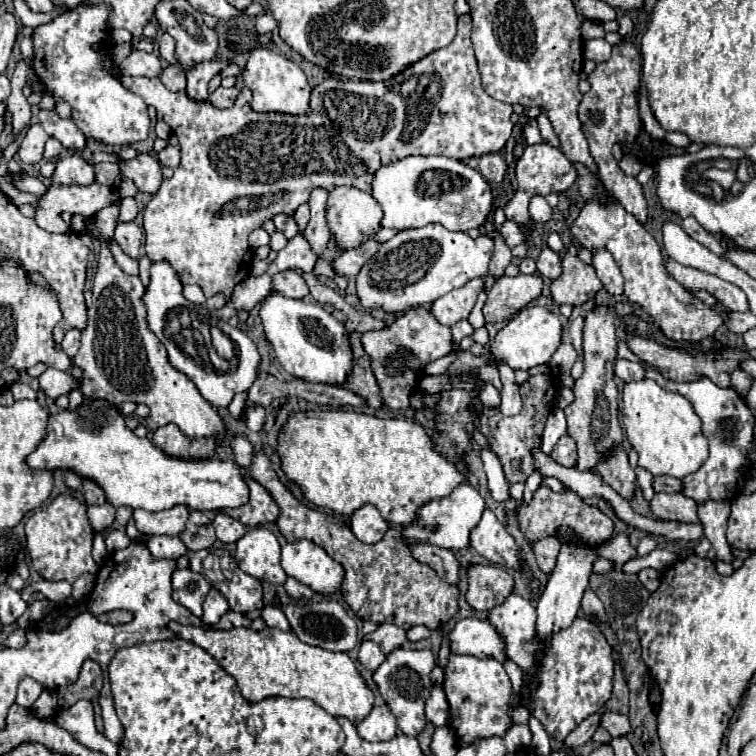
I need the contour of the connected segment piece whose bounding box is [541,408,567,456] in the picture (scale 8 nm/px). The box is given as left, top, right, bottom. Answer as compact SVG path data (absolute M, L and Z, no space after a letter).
M555 408L551 410L549 418L547 418L547 424L545 424L545 432L543 432L543 454L551 456L553 452L553 446L557 444L557 440L567 432L567 422L565 422L565 414L561 408Z

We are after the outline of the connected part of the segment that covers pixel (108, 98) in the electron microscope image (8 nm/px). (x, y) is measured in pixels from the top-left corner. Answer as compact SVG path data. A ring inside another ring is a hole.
M77 6L75 10L67 10L63 16L53 22L35 28L35 56L33 68L39 80L45 84L45 96L39 102L41 110L55 108L55 100L61 98L71 104L73 118L79 130L85 136L101 140L111 146L123 146L127 142L145 140L151 128L151 120L147 114L147 104L123 88L119 78L111 76L101 66L101 52L93 50L103 46L107 36L107 20L109 6Z

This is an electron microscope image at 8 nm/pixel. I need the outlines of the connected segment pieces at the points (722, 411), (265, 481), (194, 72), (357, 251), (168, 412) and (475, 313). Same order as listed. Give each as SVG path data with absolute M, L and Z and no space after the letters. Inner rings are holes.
M649 368L645 372L645 378L659 382L659 386L665 390L679 392L681 396L685 396L693 404L695 412L701 416L703 434L709 440L709 458L695 474L689 474L687 478L683 478L683 484L685 484L683 494L693 498L697 504L703 504L705 500L725 500L725 498L731 500L737 494L737 480L741 478L739 468L747 462L747 452L755 448L753 444L755 416L747 408L745 400L733 388L719 388L709 378L699 378L691 382L675 382L671 378L665 378L655 368ZM711 470L715 470L715 484L707 482L707 476Z
M255 452L251 466L247 468L251 478L261 482L271 496L275 498L277 506L281 508L281 516L277 520L279 532L289 540L301 540L307 538L321 546L335 562L339 562L345 570L341 592L351 610L361 616L363 620L371 620L375 624L391 622L405 630L425 624L429 628L437 628L439 624L451 620L457 612L457 600L459 600L459 588L455 584L445 582L439 578L427 564L415 562L411 558L411 552L407 550L401 532L395 528L389 528L389 532L383 536L377 544L363 544L359 542L351 528L341 522L337 516L327 516L325 512L317 508L309 508L303 502L295 500L295 496L281 484L279 476L275 474L271 460L265 452Z
M219 60L217 62L201 62L201 64L191 64L189 68L185 68L185 76L187 76L187 96L191 100L205 101L207 100L209 80L221 72L225 66L229 66L227 60Z
M367 240L361 246L351 248L351 250L345 250L337 258L333 258L331 268L335 270L335 274L341 274L341 276L351 278L351 276L355 276L361 270L361 266L367 262L367 258L371 258L371 254L375 254L377 248L379 248L377 242Z
M121 200L111 202L91 218L91 236L101 242L97 272L93 280L93 304L89 306L89 324L81 334L81 348L73 364L83 368L81 392L91 400L107 400L115 406L123 402L147 404L151 414L145 426L153 432L169 422L177 424L187 436L217 436L223 430L217 410L195 390L195 384L175 366L169 364L165 346L147 326L147 308L143 302L145 288L137 276L125 274L115 262L109 242L119 222Z
M483 288L483 292L479 294L479 298L477 298L477 302L475 302L475 306L473 306L473 310L471 310L471 314L469 314L468 317L469 324L471 324L474 329L485 326L485 319L482 312L485 298L487 298L487 292L485 292L485 288Z

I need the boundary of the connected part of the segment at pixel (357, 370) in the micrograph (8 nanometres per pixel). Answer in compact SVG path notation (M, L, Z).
M353 332L349 336L349 340L351 340L351 348L353 348L353 372L351 372L351 378L345 388L363 396L367 406L379 408L381 406L381 388L373 376L371 360L369 360L367 352L363 350L361 334Z

